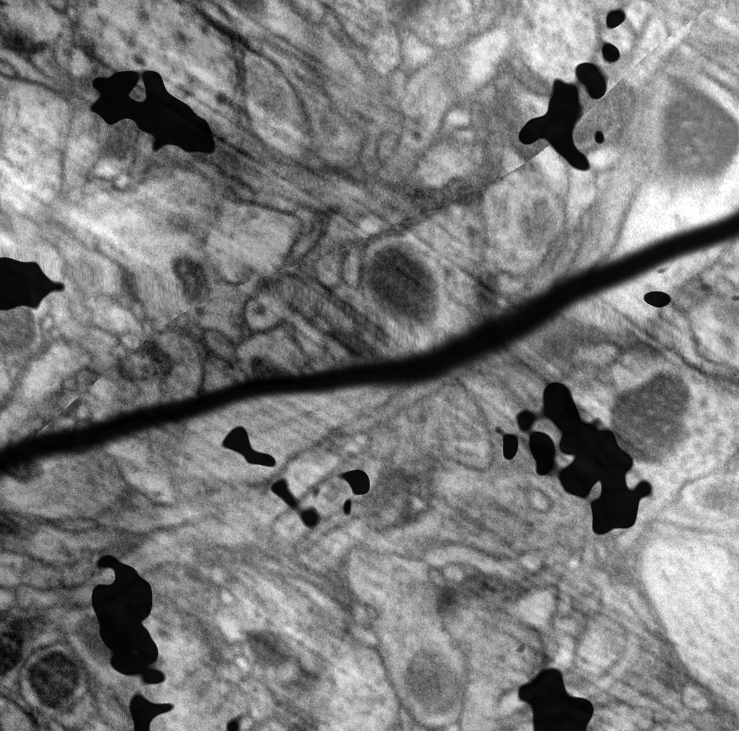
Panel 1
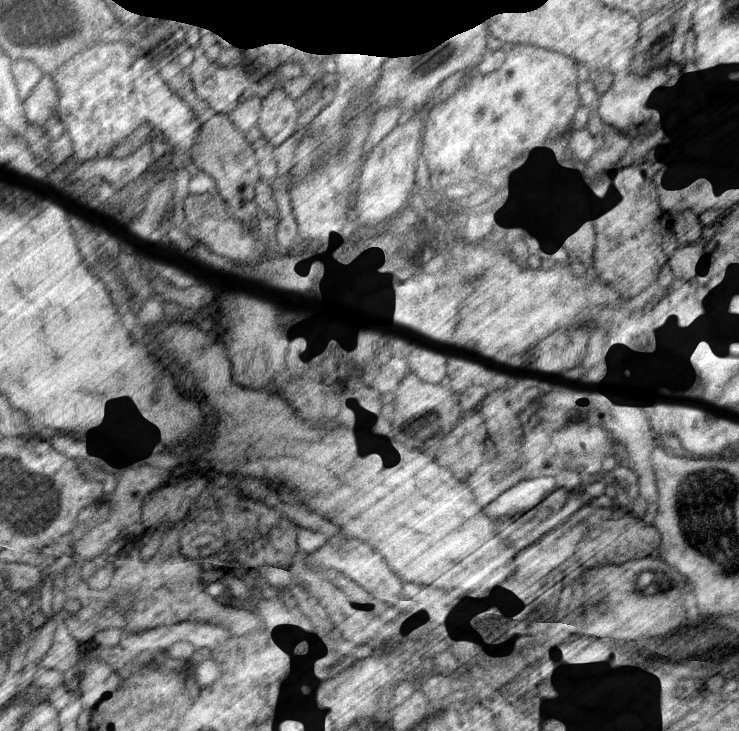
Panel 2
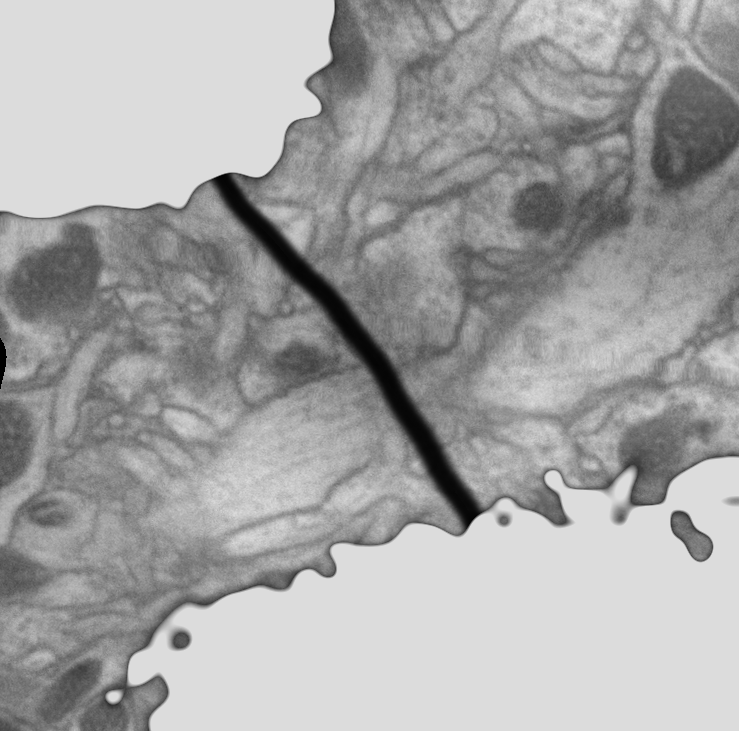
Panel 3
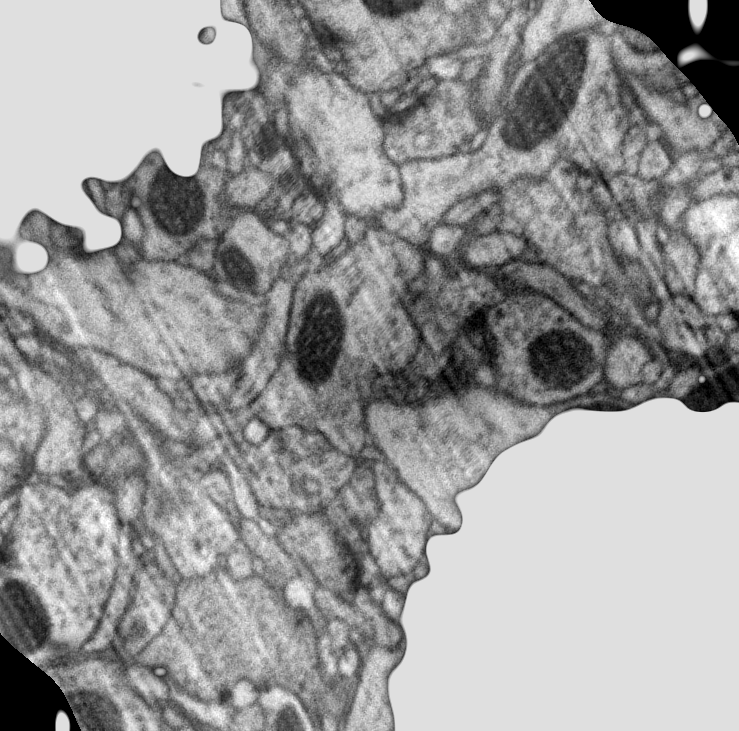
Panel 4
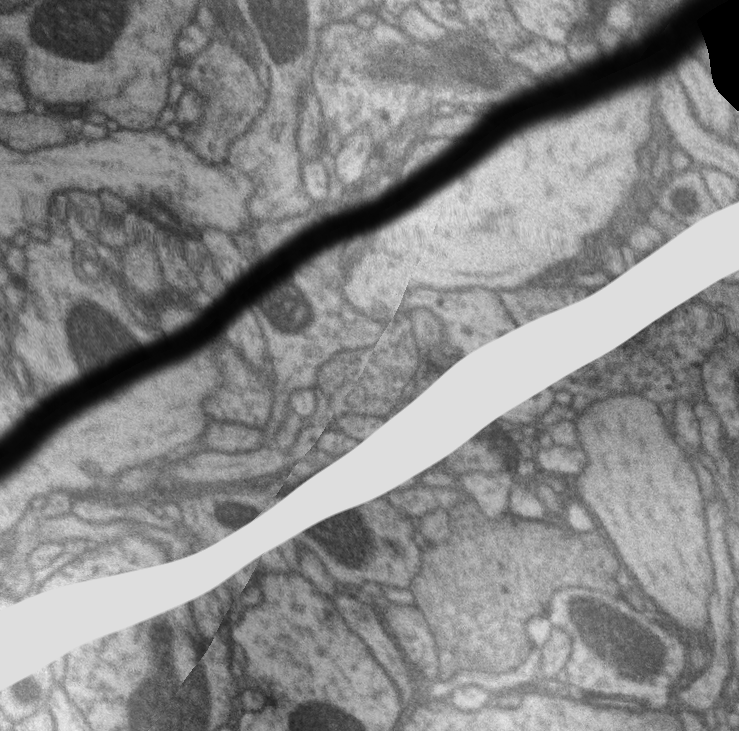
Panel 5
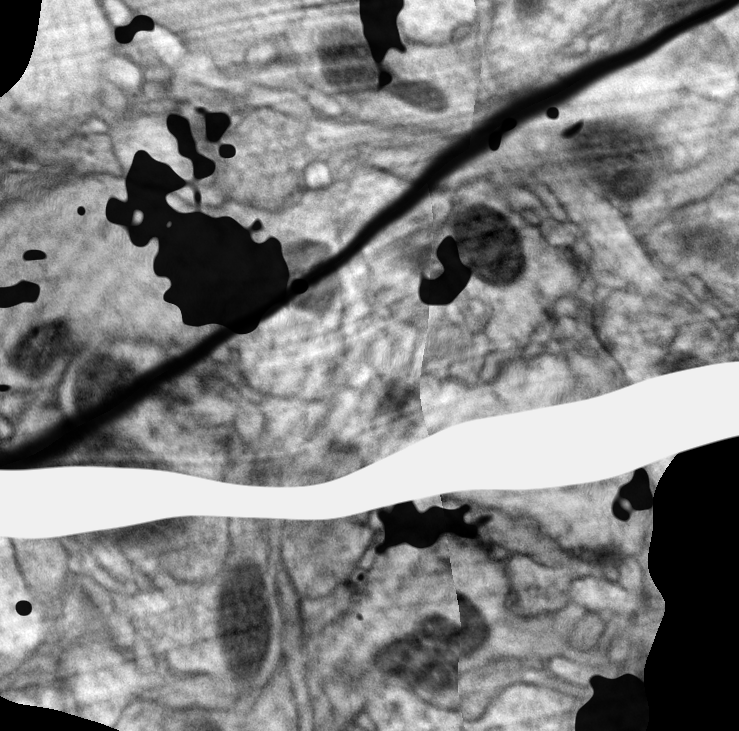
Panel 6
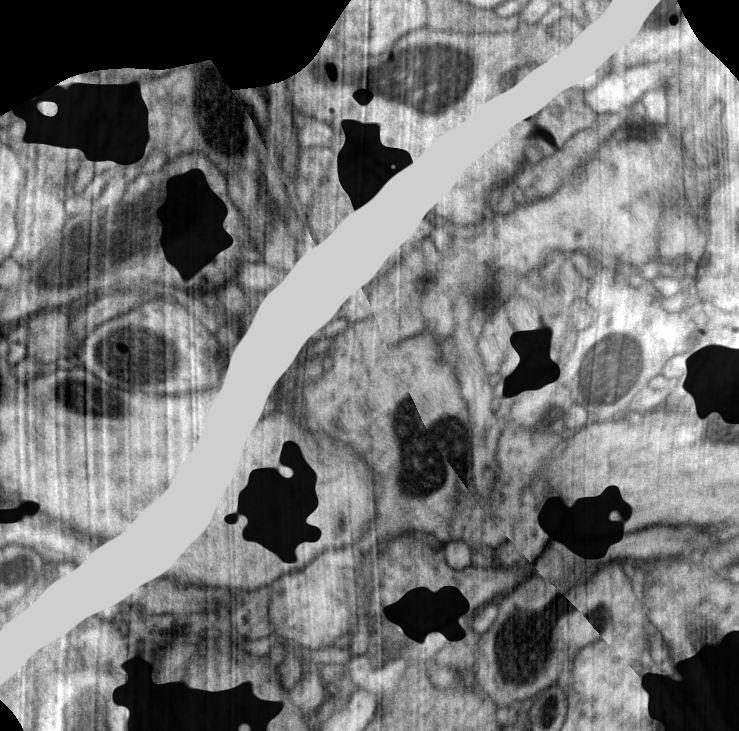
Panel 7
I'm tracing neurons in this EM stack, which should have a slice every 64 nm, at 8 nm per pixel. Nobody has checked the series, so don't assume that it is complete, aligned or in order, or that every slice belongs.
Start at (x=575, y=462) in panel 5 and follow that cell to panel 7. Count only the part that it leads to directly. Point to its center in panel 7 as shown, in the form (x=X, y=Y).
(x=309, y=694)

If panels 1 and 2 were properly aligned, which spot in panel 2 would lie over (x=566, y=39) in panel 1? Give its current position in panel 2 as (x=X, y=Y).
(x=95, y=103)

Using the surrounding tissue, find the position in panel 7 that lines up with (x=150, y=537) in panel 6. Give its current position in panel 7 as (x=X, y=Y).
(x=151, y=208)

